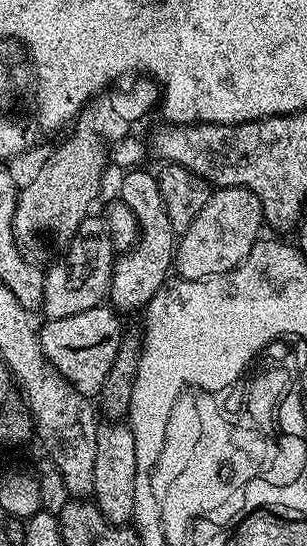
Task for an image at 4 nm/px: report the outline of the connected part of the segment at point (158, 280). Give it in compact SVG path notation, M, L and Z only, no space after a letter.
M147 168L128 169L122 176L124 178L119 186L118 197L129 204L135 214L141 237L130 250L120 253L115 259L109 302L119 312L142 311L153 300L155 293L163 289L168 281L167 273L172 273L177 235L169 224L169 212L165 212L165 200L161 198L158 177L154 173L150 174Z

